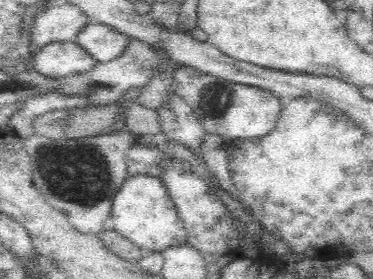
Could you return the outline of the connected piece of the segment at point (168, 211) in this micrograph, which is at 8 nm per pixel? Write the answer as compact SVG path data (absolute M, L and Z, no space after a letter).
M150 175L129 177L112 202L110 228L145 253L162 253L165 249L186 243L185 227L160 178Z

